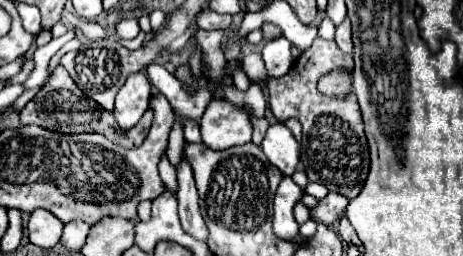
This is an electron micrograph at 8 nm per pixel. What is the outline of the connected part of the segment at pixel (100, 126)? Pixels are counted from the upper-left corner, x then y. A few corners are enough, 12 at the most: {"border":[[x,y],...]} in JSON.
{"border":[[63,65],[21,111],[21,125],[59,133],[103,133],[139,147],[149,109],[121,131],[109,111],[77,89]]}

